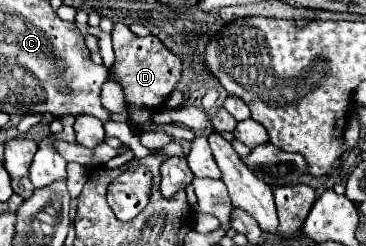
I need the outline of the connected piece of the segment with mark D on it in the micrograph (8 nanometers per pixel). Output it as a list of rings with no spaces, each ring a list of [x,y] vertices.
[[[115,23],[111,37],[113,37],[113,49],[115,49],[115,63],[109,71],[115,75],[117,83],[123,87],[125,103],[133,107],[145,107],[151,111],[161,109],[181,79],[181,59],[173,55],[155,35],[137,37],[123,23]]]

